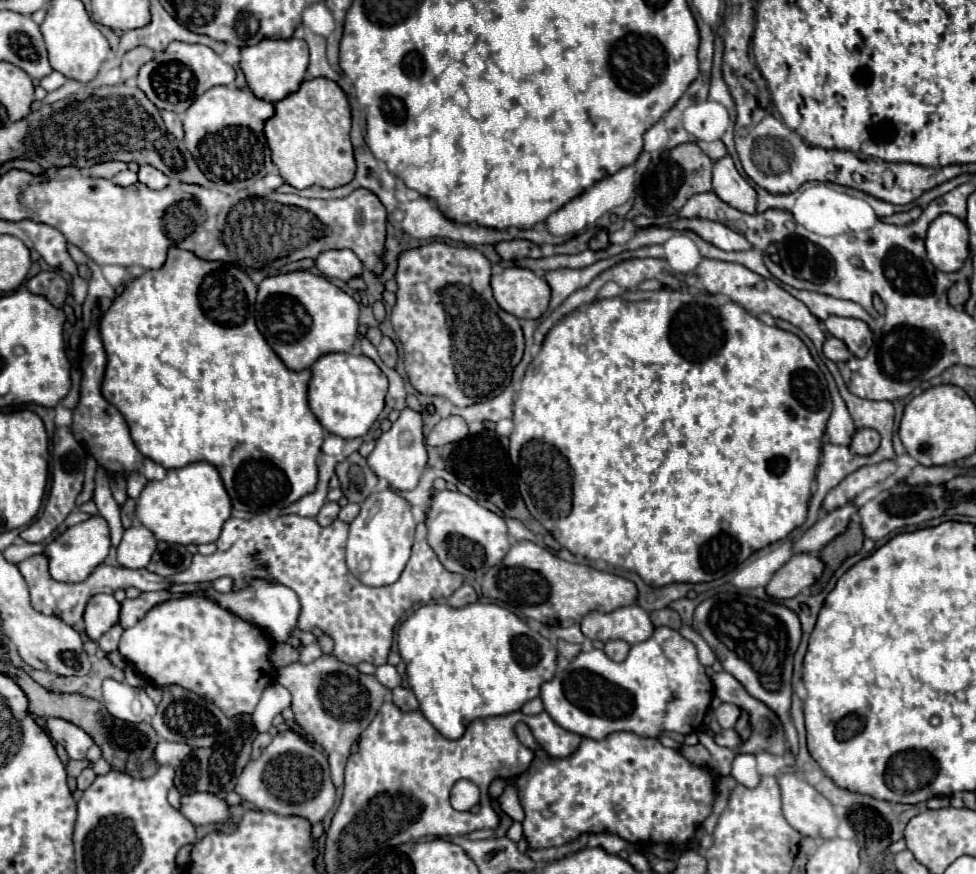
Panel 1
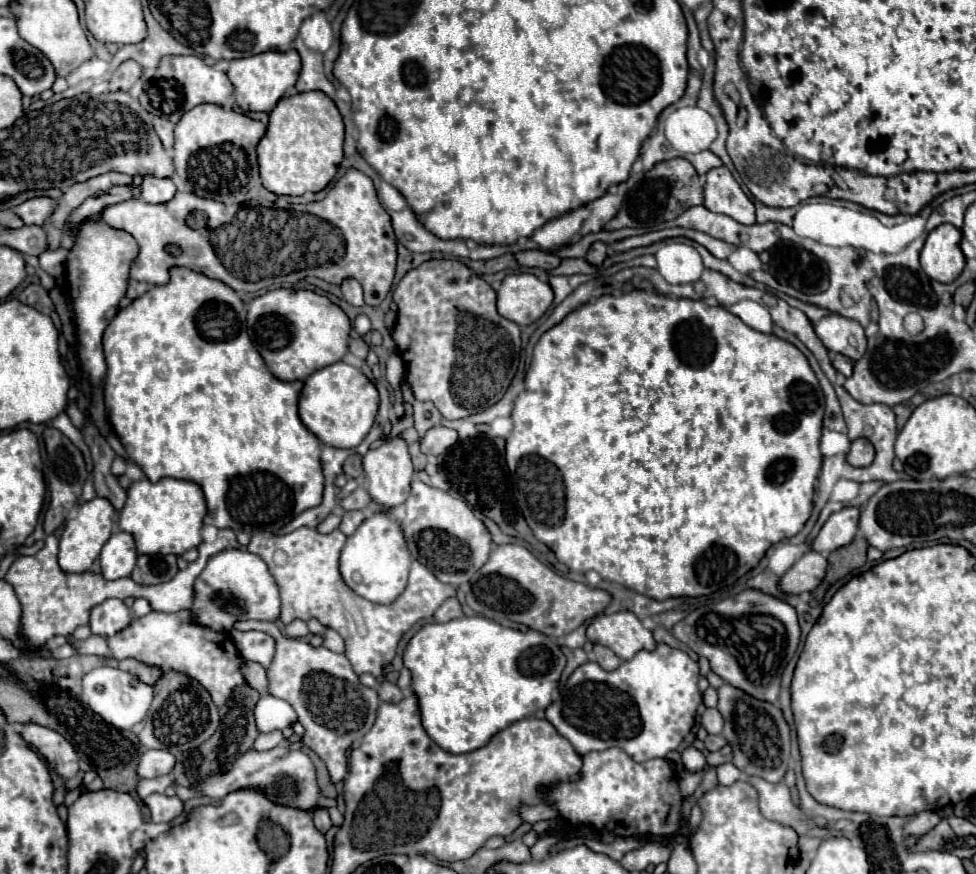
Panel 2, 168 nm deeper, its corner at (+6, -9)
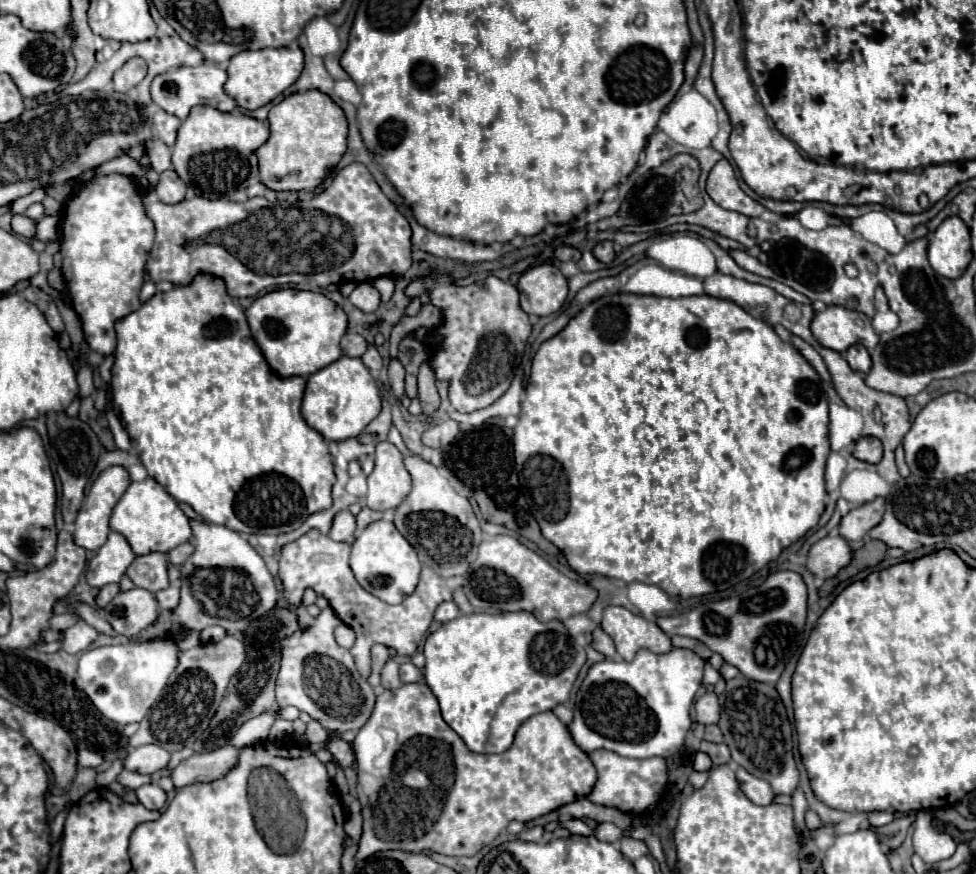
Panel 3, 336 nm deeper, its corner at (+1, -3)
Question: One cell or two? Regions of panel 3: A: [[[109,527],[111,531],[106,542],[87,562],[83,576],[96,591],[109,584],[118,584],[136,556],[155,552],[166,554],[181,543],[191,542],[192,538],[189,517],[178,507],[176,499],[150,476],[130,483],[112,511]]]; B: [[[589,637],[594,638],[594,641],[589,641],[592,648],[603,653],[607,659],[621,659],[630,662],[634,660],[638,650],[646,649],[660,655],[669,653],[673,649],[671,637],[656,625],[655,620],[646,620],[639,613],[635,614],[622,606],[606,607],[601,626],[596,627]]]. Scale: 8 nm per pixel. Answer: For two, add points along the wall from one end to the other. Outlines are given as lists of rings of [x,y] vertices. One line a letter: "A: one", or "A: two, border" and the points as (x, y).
A: two, border (111, 530), (118, 532), (136, 555)
B: two, border (601, 626), (613, 641), (618, 658)

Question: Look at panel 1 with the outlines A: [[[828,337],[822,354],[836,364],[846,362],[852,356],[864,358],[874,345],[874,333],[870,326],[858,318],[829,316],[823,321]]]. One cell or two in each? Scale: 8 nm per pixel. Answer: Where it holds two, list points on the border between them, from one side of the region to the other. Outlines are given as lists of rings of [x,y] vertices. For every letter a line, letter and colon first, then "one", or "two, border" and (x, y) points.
A: two, border (828, 335), (840, 339), (854, 355)

